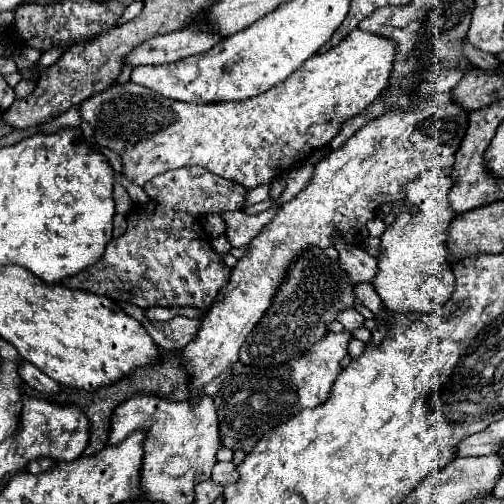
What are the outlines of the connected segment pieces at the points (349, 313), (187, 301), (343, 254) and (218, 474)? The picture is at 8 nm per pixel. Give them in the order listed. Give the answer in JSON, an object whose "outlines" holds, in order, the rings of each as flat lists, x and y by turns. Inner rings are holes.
{"outlines":[[[346,308,346,310,342,310,342,312,338,314,338,318,336,318,336,320,338,320,338,322,342,322,342,326,344,326,346,330,350,330,350,332,364,324,364,318,362,318,354,308]],[[200,166,170,170,154,177,143,188,150,197,150,206,134,208,126,216,126,232,106,244,104,256,80,274,64,278,62,284,112,300,130,302,140,308,196,306,198,310,208,312,216,294,228,284,232,268,228,268,212,250,208,236,200,226,200,216,224,210,244,210,244,196,248,190,242,190,236,182,210,174]],[[334,238,338,250,338,264,350,278,350,284,358,284,360,280,372,280,376,274,376,258,358,246,346,246,342,238]],[[216,462,216,466,212,468,212,480,222,486,238,482,240,474,236,470,236,464,234,462]]]}

